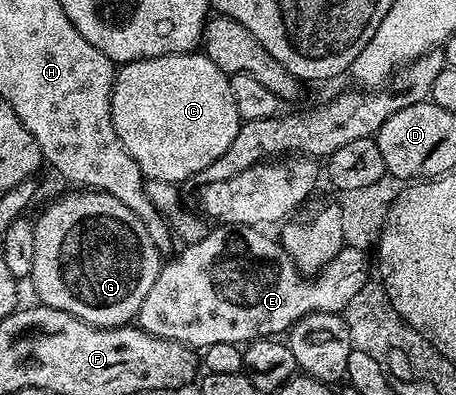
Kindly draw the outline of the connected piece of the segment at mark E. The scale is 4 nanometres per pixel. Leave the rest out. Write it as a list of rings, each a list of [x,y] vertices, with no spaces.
[[[218,225],[213,228],[215,231],[207,230],[201,239],[195,239],[185,244],[186,248],[175,257],[174,260],[163,262],[162,271],[156,277],[156,282],[152,285],[152,289],[148,289],[148,297],[144,297],[144,305],[140,305],[136,316],[137,326],[143,331],[154,335],[156,338],[171,339],[174,342],[183,343],[186,347],[193,349],[205,349],[212,345],[220,345],[221,343],[237,343],[245,345],[251,343],[253,339],[269,339],[271,337],[282,337],[289,332],[294,323],[298,319],[303,319],[306,315],[311,315],[313,311],[323,311],[324,313],[339,314],[344,309],[344,305],[350,300],[350,295],[358,290],[362,285],[362,279],[365,279],[365,264],[363,262],[364,256],[367,254],[365,250],[360,248],[352,248],[342,246],[340,253],[336,253],[336,257],[332,257],[332,261],[328,261],[328,265],[324,265],[324,269],[319,271],[317,275],[313,276],[309,281],[302,281],[306,283],[298,283],[300,280],[300,272],[294,266],[290,255],[283,249],[281,242],[277,238],[269,239],[268,236],[262,235],[261,230],[258,229],[234,229],[231,230],[229,226]]]

